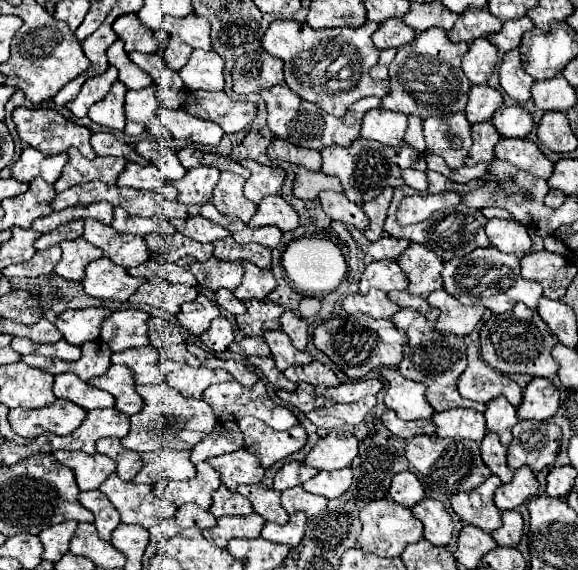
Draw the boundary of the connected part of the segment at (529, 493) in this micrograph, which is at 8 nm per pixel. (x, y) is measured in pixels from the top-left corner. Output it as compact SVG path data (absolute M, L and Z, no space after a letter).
M520 467L520 469L514 471L514 477L512 477L510 483L504 483L496 489L494 503L500 511L516 509L526 499L534 497L538 487L540 487L540 483L536 481L536 475L528 467Z

